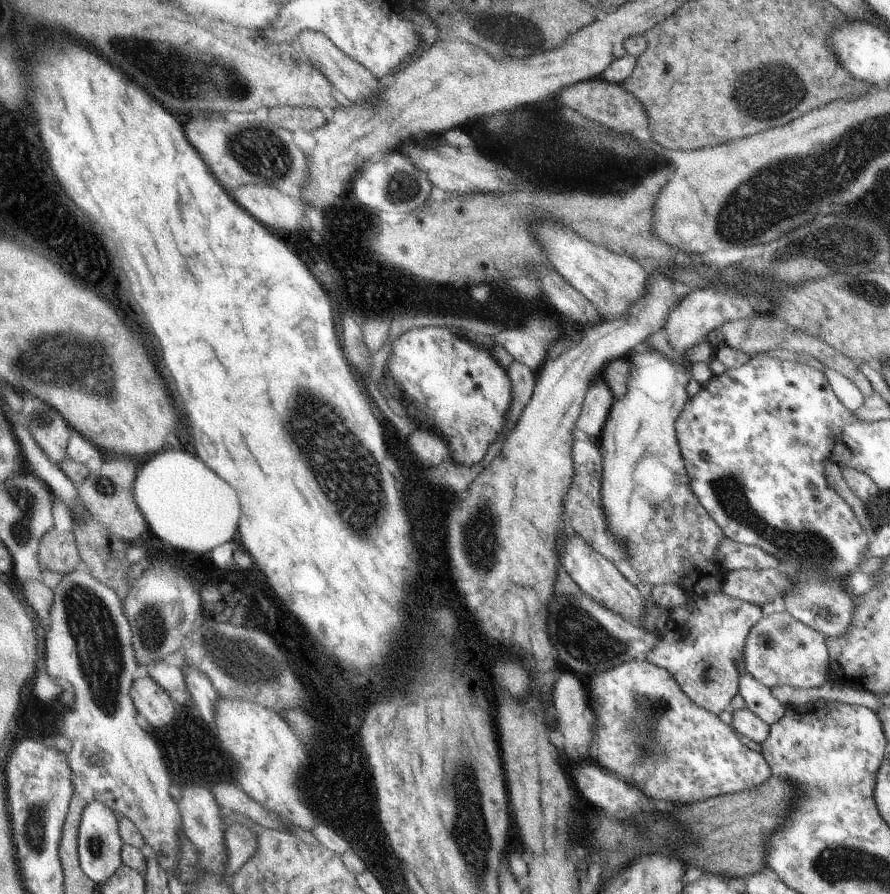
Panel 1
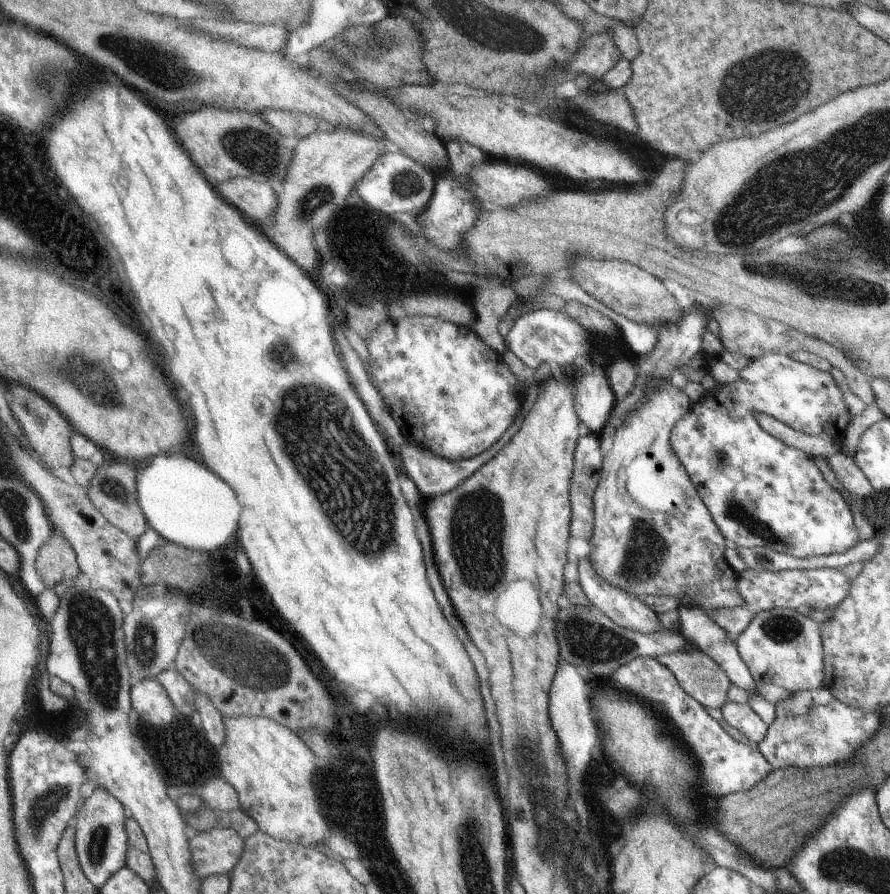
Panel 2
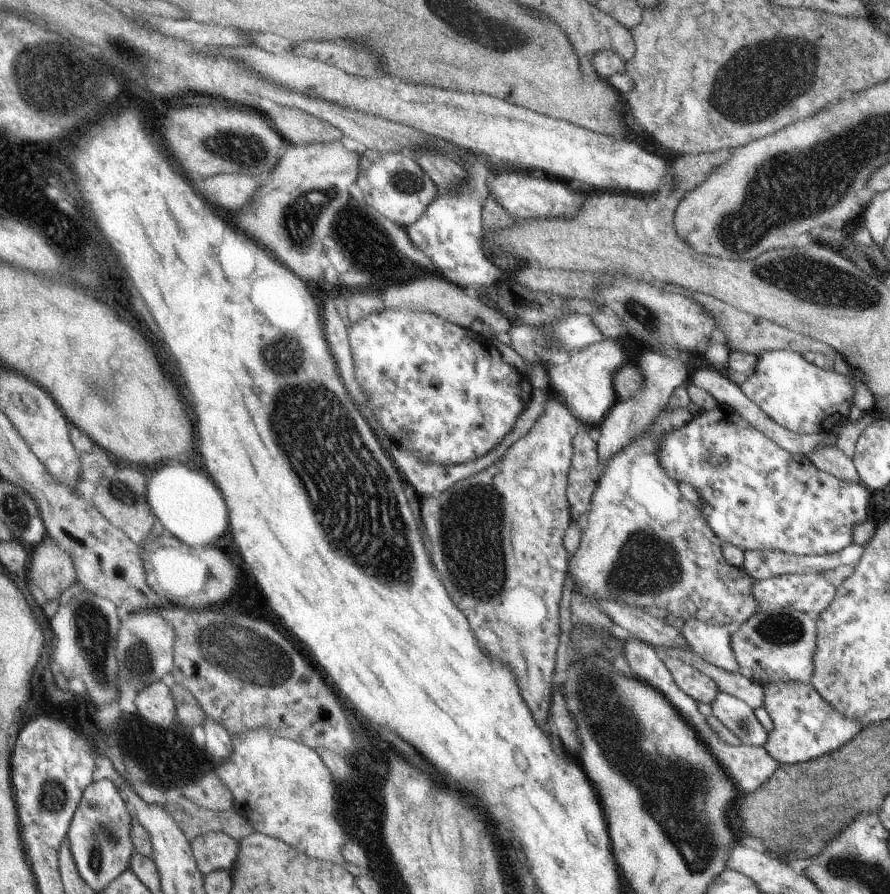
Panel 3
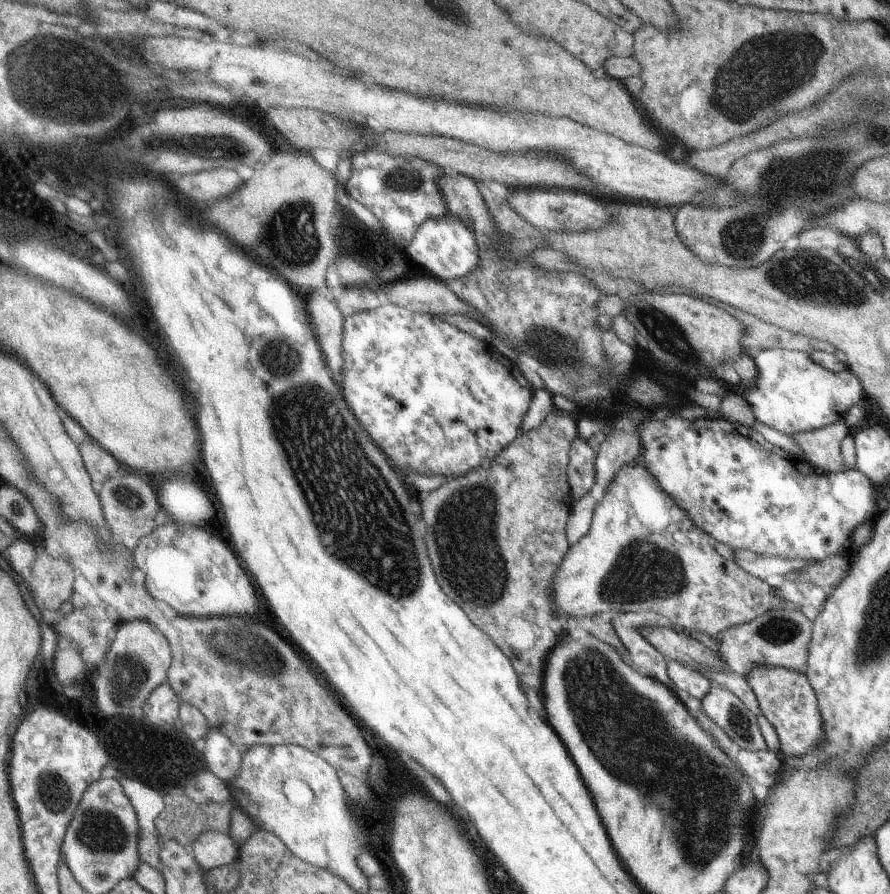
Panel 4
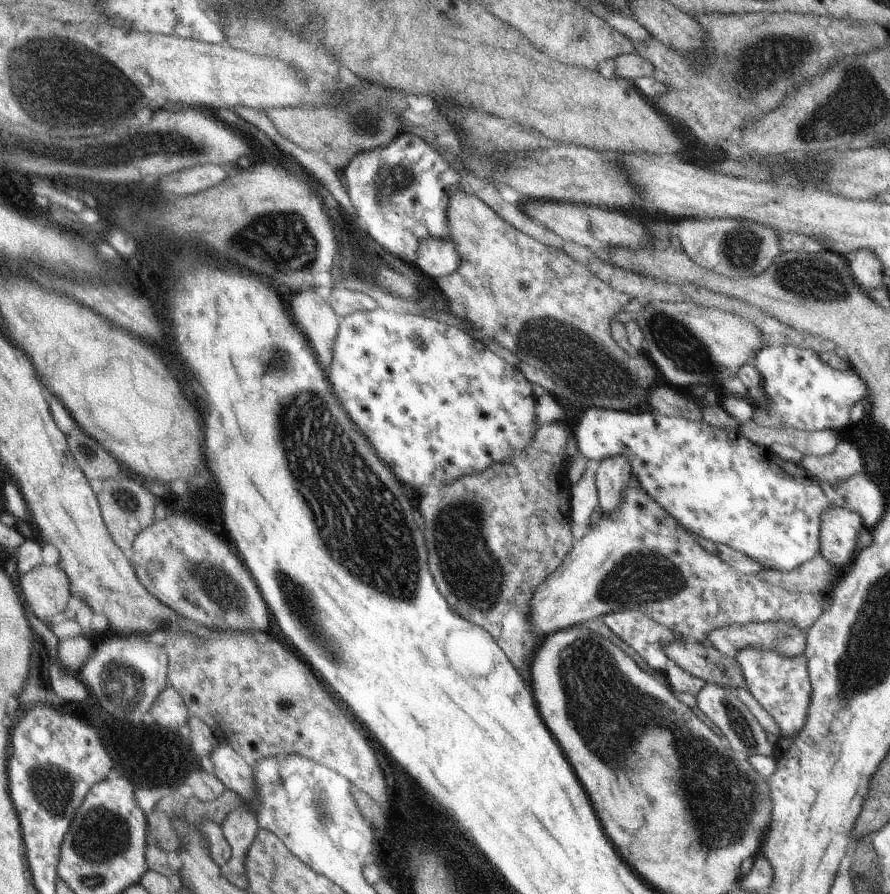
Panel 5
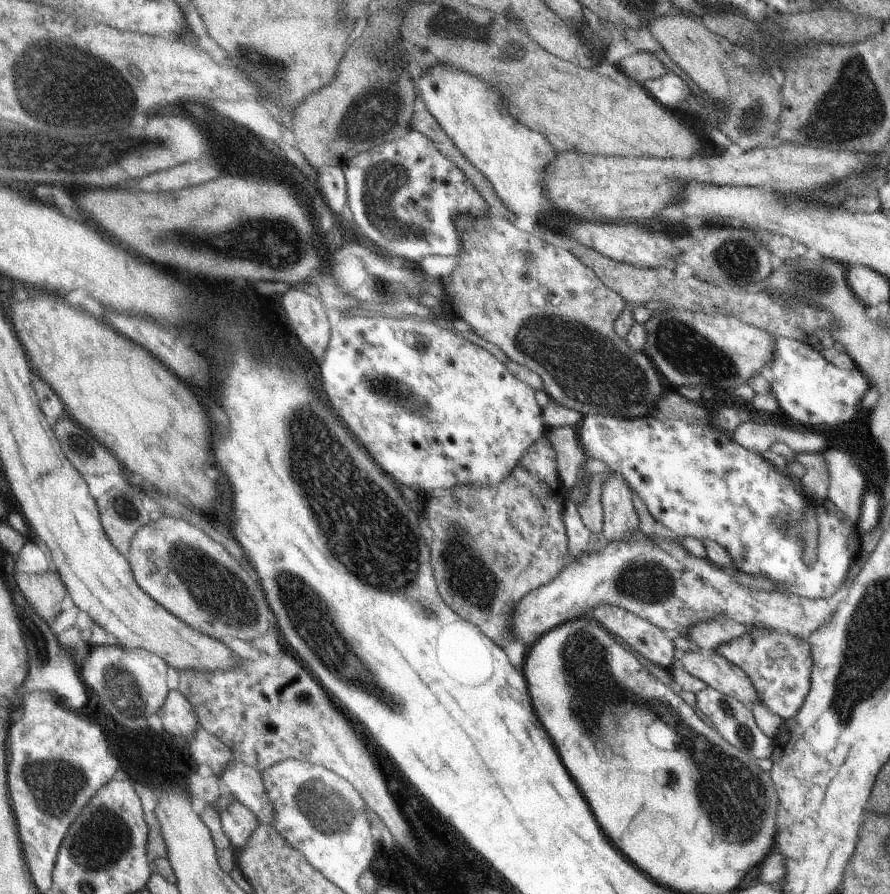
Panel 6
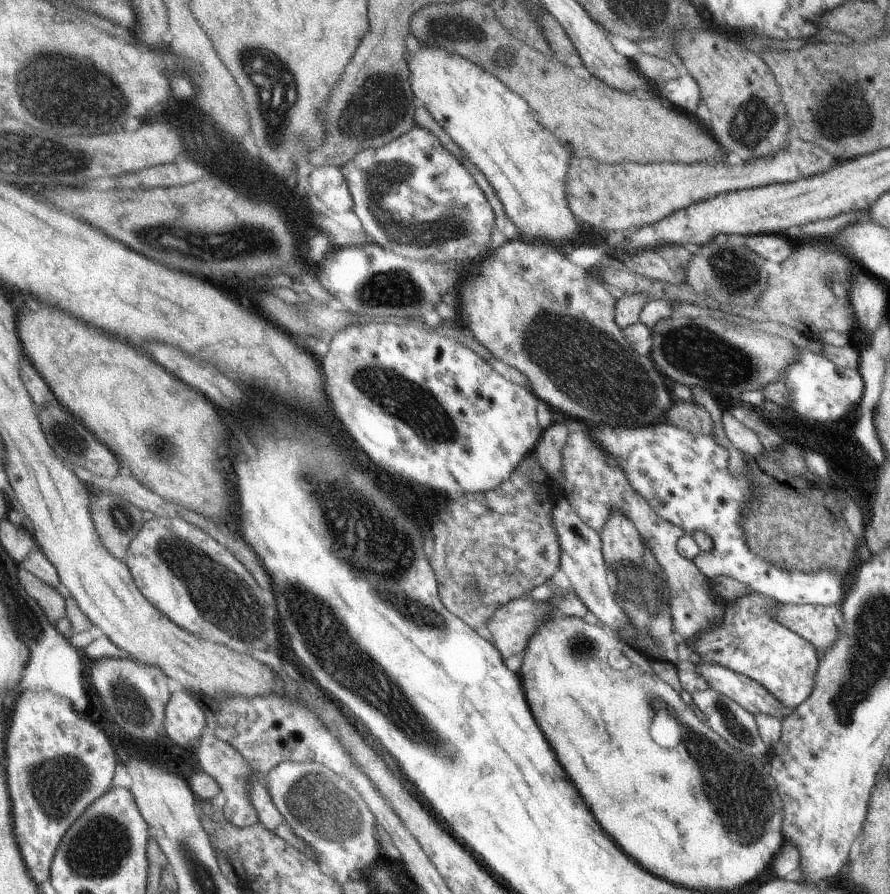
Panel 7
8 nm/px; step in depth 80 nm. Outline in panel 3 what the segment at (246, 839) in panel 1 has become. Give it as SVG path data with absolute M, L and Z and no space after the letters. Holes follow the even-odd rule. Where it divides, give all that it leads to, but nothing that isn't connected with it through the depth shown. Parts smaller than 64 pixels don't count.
M214 828L209 833L197 836L191 843L204 875L217 871L232 872L240 853L241 841L232 839Z

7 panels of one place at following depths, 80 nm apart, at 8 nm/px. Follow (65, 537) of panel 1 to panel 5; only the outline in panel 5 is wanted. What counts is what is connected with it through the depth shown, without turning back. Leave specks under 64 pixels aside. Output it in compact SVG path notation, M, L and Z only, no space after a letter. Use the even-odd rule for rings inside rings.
M42 564L31 572L20 574L19 584L30 609L45 622L63 613L72 596L67 573L58 565Z

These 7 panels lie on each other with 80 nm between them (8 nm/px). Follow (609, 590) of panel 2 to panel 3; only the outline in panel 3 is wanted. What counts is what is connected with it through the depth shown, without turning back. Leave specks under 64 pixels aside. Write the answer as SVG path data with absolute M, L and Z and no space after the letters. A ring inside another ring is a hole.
M595 601L595 605L623 634L629 634L657 649L691 650L679 631L666 624L663 619L650 616L650 611L622 605L615 601Z

